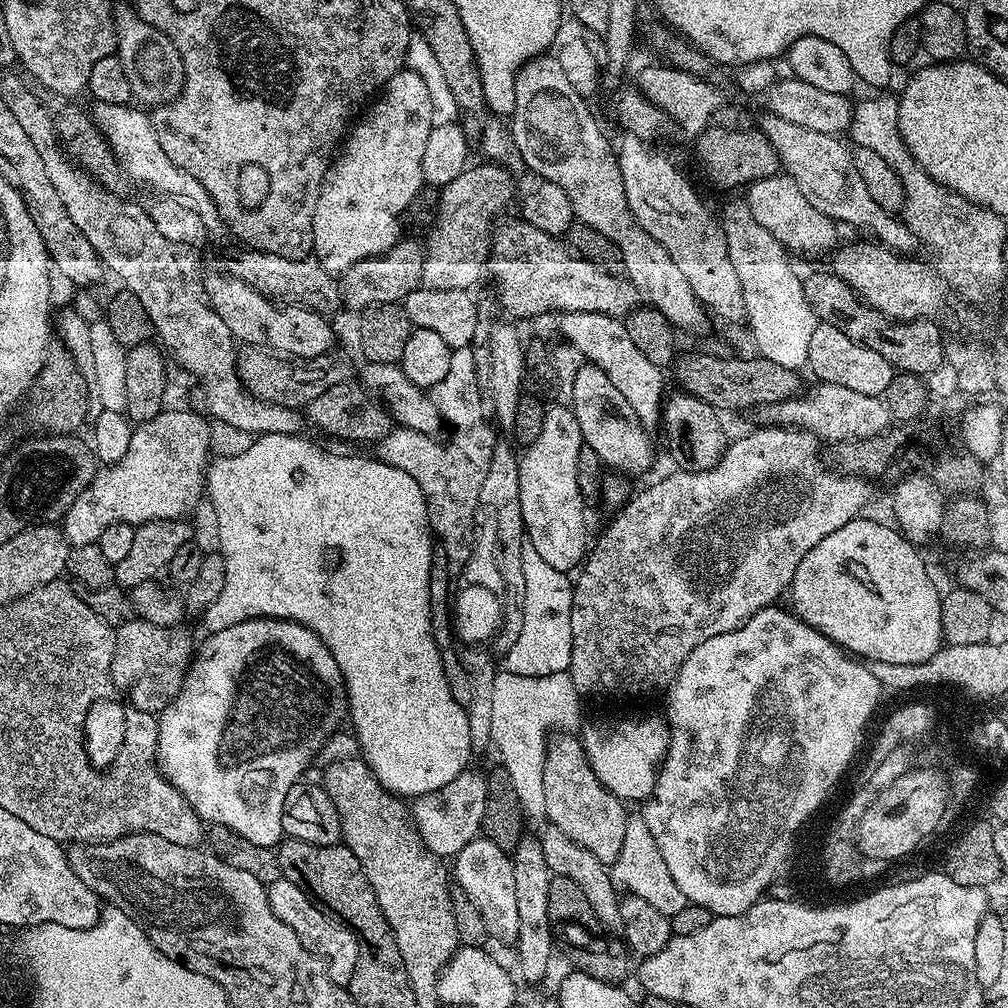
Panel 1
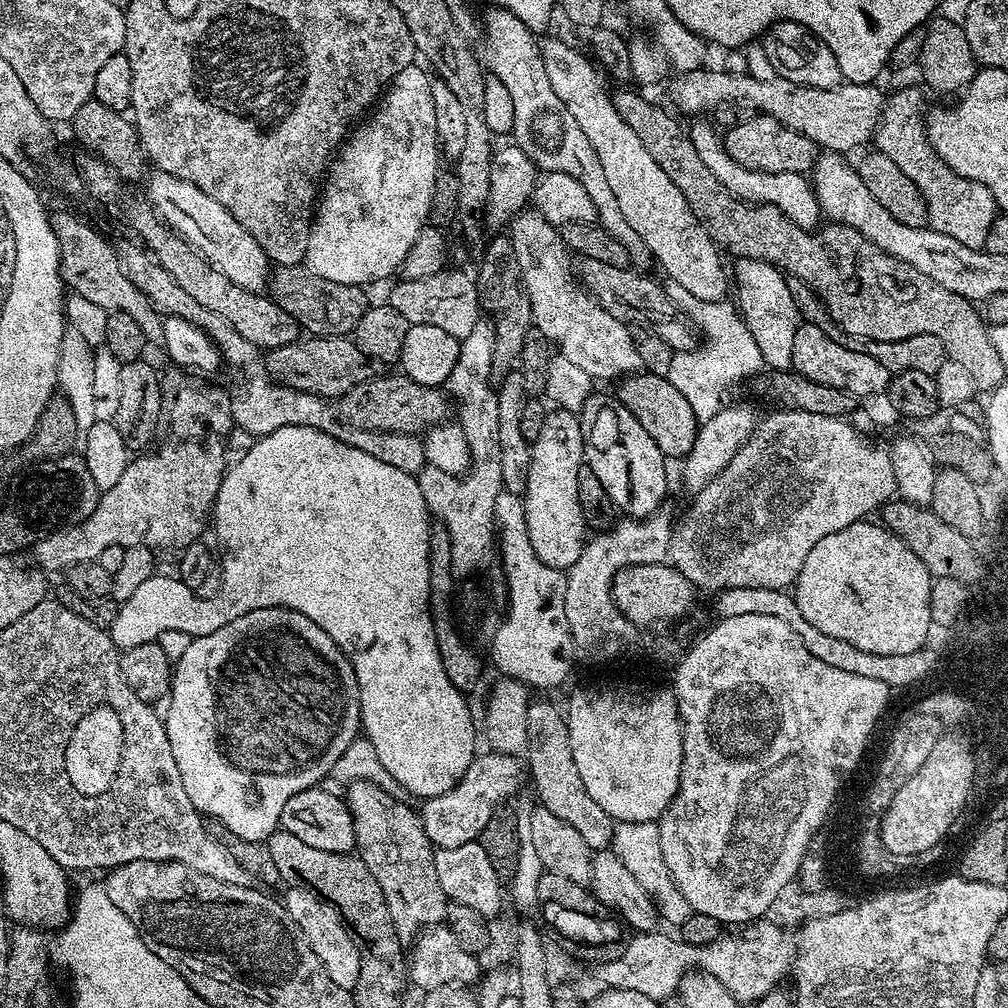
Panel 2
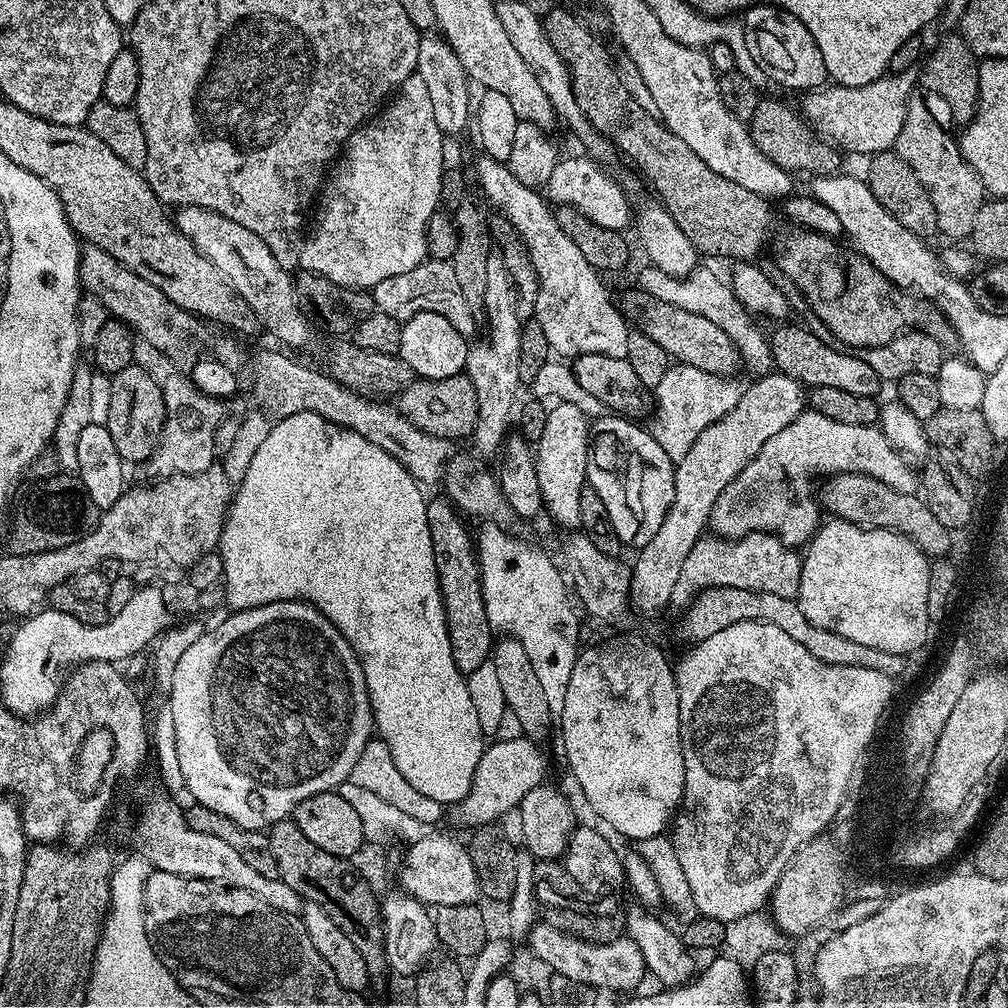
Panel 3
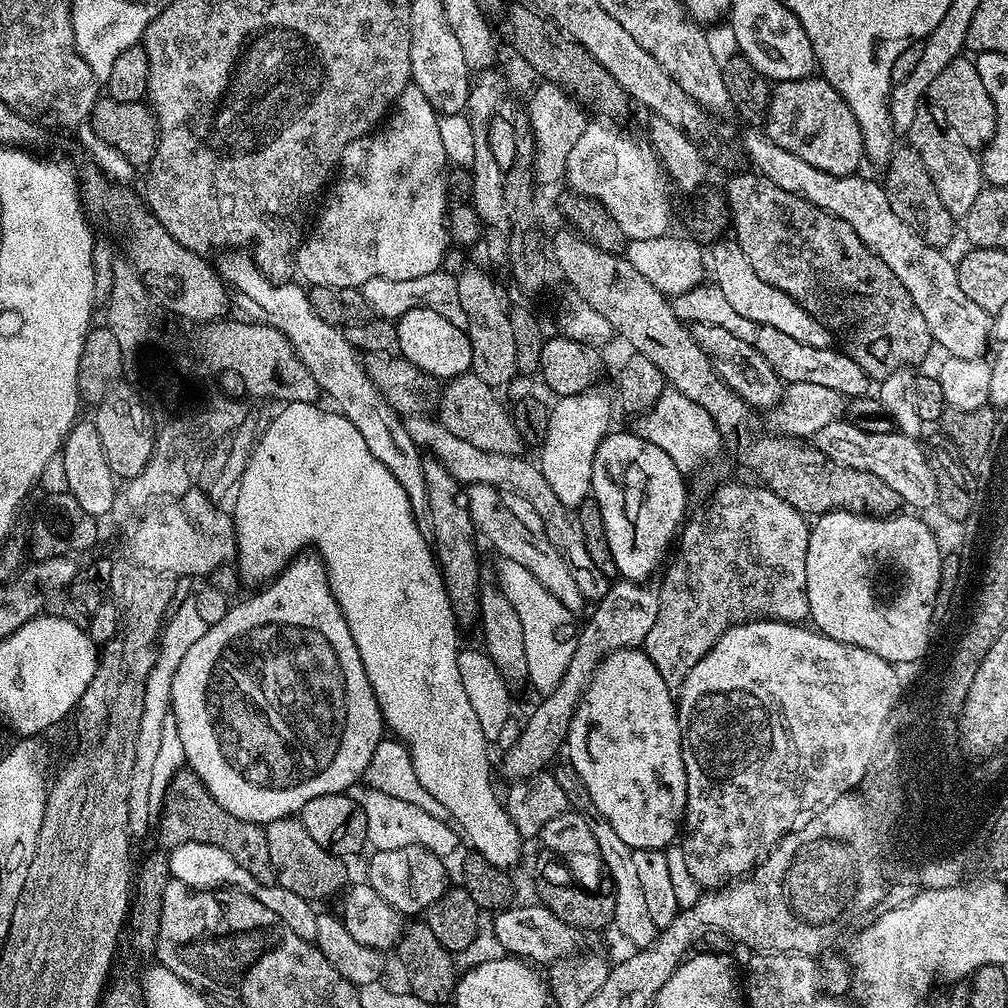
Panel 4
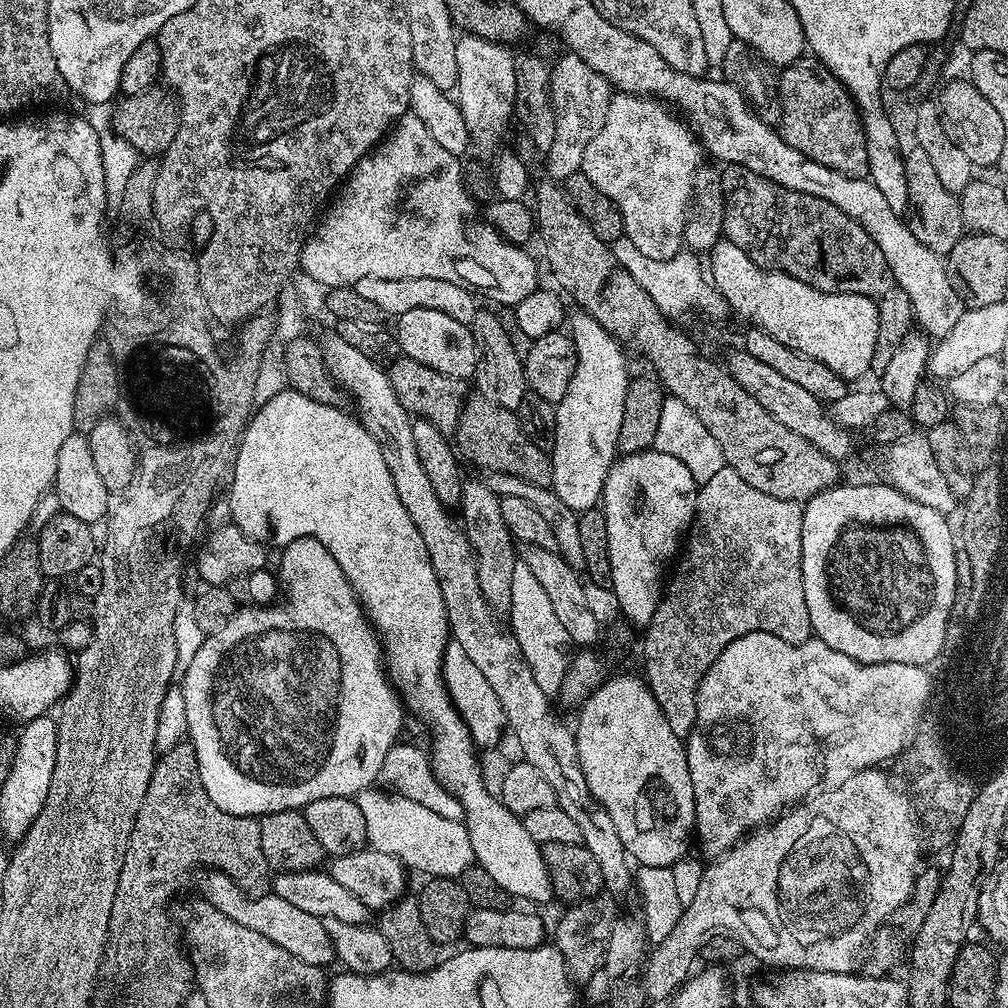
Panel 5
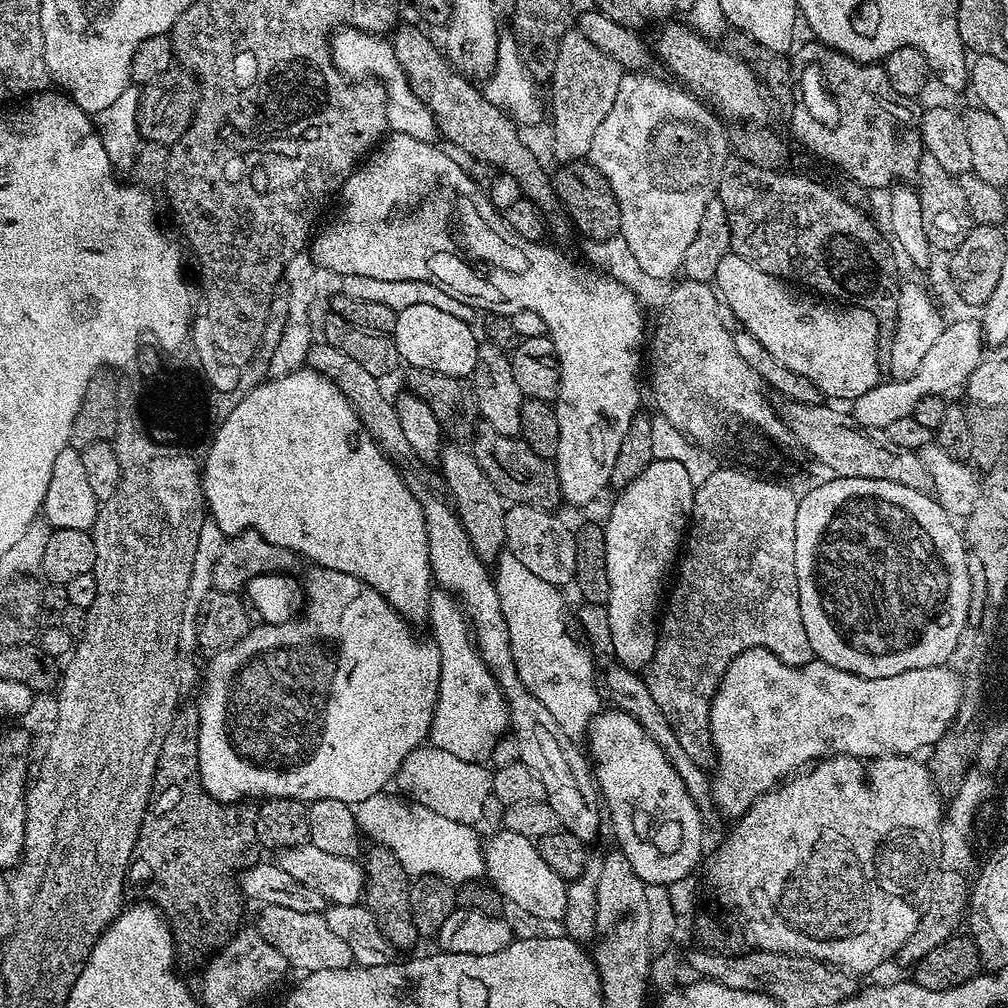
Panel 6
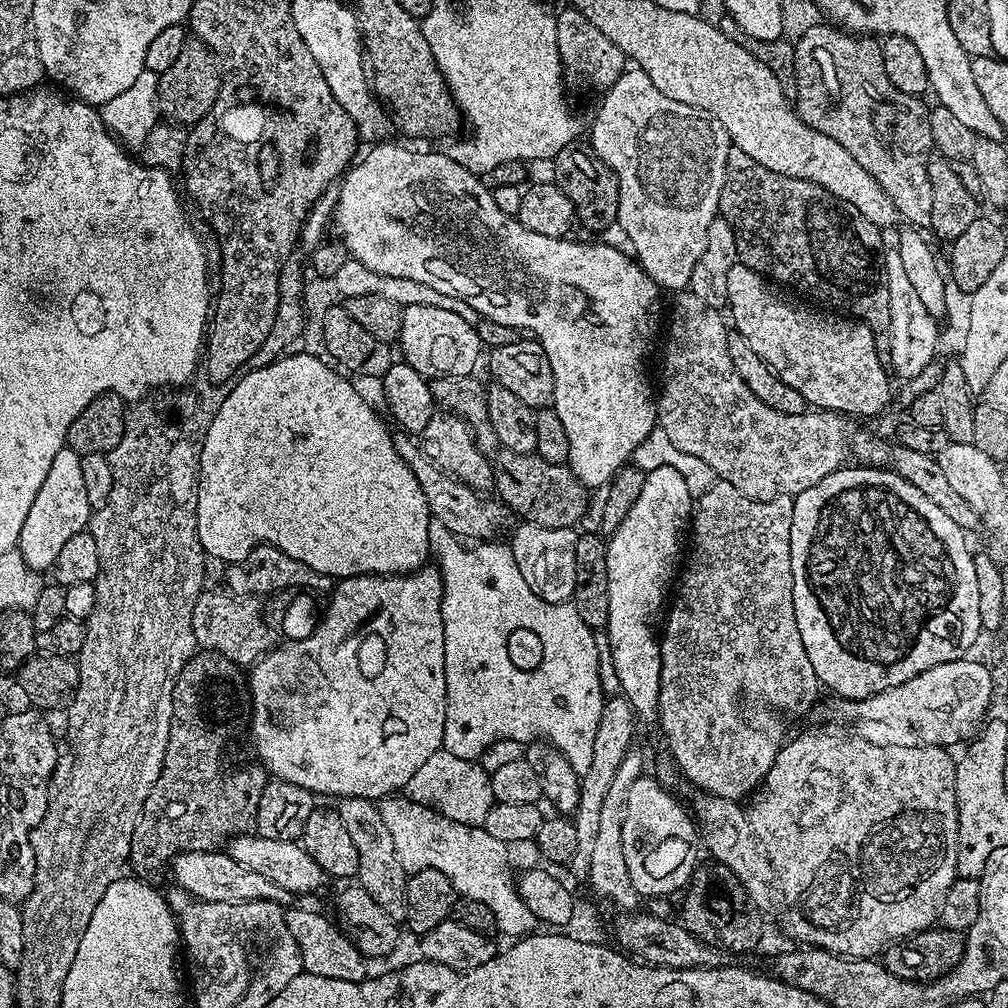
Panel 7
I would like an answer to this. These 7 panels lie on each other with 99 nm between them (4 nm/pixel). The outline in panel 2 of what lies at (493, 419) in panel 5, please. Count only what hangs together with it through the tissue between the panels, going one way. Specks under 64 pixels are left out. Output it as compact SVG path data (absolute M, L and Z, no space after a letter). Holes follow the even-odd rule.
M377 374L372 379L354 386L345 396L339 397L338 411L345 424L362 430L401 432L407 436L427 433L435 424L449 419L449 397L443 387L431 388L414 382L409 376Z

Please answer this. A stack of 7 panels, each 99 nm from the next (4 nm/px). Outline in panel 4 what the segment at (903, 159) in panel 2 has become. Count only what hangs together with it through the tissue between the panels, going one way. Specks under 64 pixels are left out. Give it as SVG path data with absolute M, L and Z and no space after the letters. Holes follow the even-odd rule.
M924 106L917 110L913 125L906 133L907 143L914 150L918 150L918 154L922 154L922 162L926 162L926 170L930 170L934 190L938 190L938 198L942 198L942 206L946 206L952 216L962 218L986 184L980 172L980 156L949 135L942 127L937 113L932 112L927 112L927 107Z

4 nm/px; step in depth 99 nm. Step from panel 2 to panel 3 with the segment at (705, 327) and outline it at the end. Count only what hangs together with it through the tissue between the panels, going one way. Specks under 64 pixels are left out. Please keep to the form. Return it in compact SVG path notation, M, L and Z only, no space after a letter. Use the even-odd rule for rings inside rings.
M643 265L638 274L637 287L648 296L658 298L662 302L678 306L682 310L701 314L710 322L717 323L729 335L740 352L741 361L752 372L751 375L767 375L773 369L772 350L769 337L758 328L755 317L746 309L734 294L731 285L724 281L710 269L699 267L687 277L678 277L666 274L652 265ZM675 363L668 368L665 377L654 389L654 408L655 411L658 410L658 417L653 420L652 424L649 423L649 432L662 450L665 450L667 456L673 462L679 462L686 456L687 451L690 450L703 430L706 430L718 418L724 417L738 404L744 390L745 385L736 381L735 377L707 374L706 371L689 364Z

